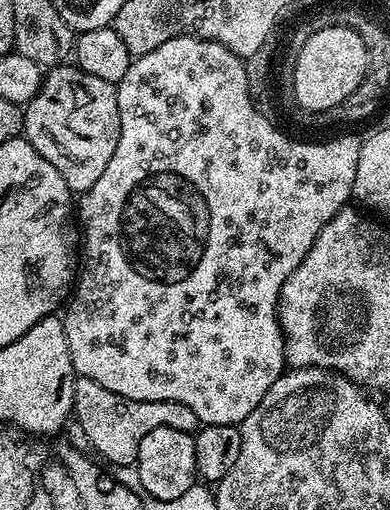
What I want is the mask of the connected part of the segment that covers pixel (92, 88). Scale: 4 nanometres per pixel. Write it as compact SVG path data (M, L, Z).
M76 64L54 65L44 74L41 90L24 106L24 111L24 140L59 171L70 191L84 195L103 175L119 143L117 86L107 83L107 79L87 75Z

